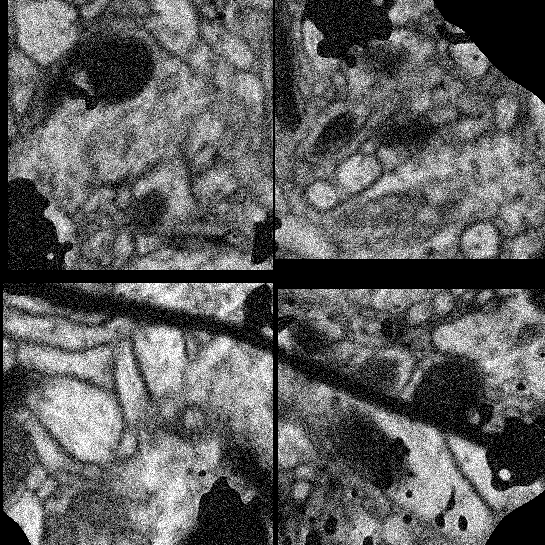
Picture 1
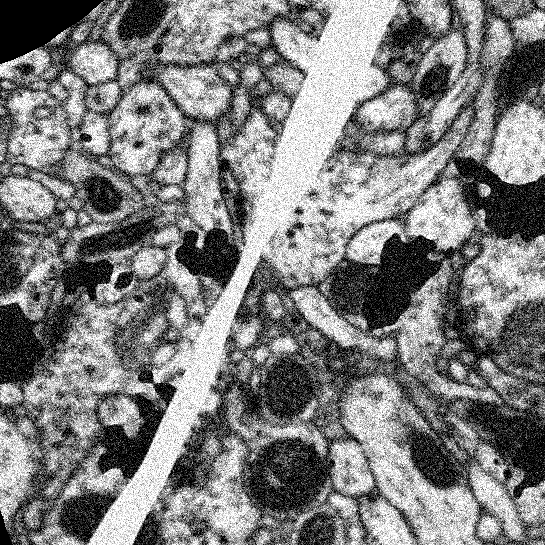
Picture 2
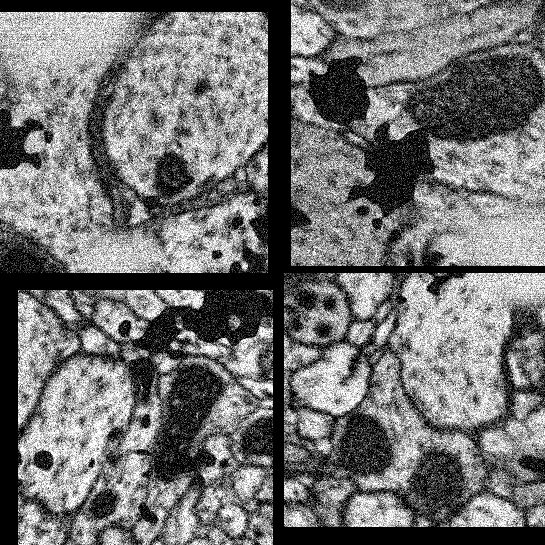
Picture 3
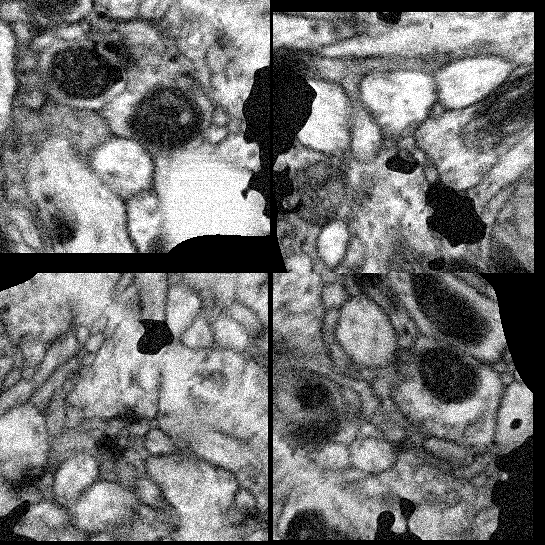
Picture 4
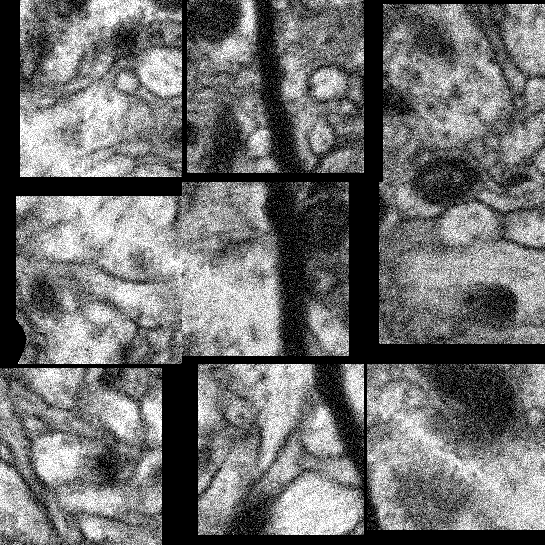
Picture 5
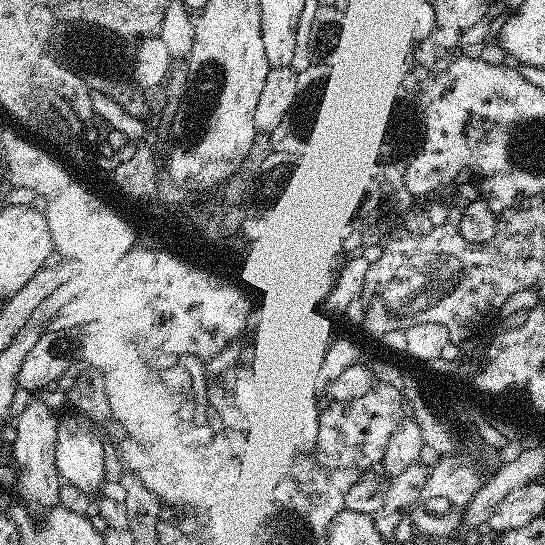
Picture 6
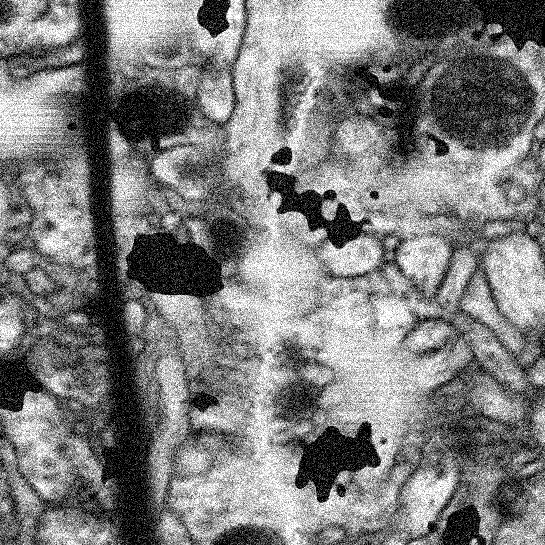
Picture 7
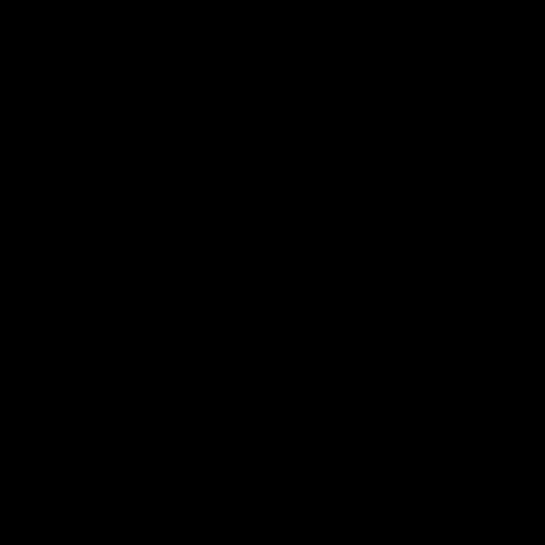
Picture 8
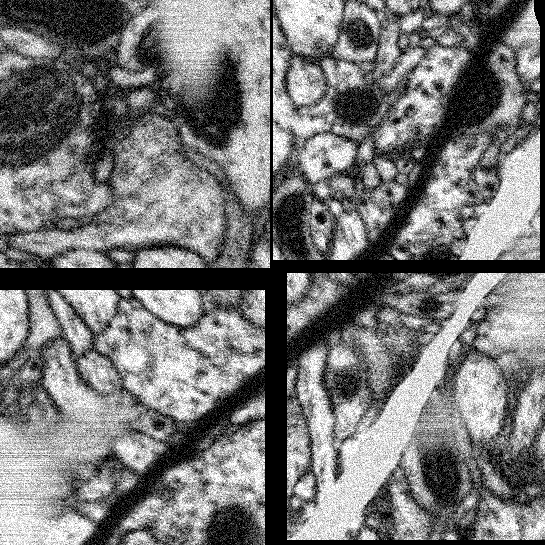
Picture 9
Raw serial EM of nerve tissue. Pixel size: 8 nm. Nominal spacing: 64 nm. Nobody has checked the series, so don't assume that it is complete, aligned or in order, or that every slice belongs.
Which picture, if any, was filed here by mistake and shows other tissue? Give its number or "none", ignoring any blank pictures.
3

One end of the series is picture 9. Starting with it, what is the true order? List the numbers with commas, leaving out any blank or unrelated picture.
9, 7, 1, 6, 2, 5, 4

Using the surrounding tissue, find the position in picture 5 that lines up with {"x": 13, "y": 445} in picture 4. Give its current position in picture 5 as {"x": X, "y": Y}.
{"x": 71, "y": 467}

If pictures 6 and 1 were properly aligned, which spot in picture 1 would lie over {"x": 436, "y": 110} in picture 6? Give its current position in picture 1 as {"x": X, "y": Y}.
{"x": 499, "y": 374}

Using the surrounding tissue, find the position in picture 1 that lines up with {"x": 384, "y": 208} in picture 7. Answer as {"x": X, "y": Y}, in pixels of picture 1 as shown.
{"x": 216, "y": 374}

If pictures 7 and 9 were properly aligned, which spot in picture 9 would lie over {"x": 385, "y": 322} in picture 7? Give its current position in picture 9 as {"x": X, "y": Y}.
{"x": 138, "y": 365}

